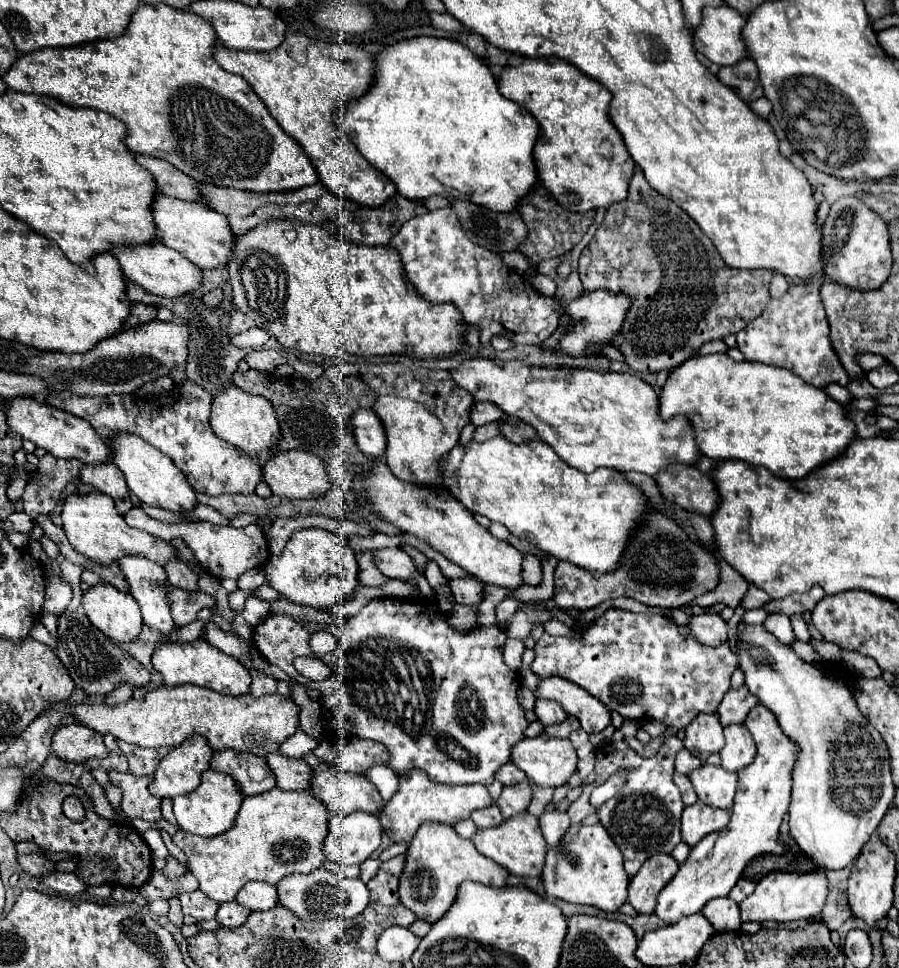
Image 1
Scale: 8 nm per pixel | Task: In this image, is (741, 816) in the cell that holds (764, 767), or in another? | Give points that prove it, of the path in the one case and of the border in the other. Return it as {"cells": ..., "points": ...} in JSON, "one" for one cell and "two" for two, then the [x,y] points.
{"cells":"one","points":[[753,790]]}

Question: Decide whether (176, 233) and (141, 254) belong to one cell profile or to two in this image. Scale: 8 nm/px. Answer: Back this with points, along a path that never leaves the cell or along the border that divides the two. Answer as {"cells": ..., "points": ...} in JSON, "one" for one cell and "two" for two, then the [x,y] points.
{"cells":"two","points":[[156,241],[173,250],[178,250],[181,256],[188,258],[195,266],[201,269]]}

